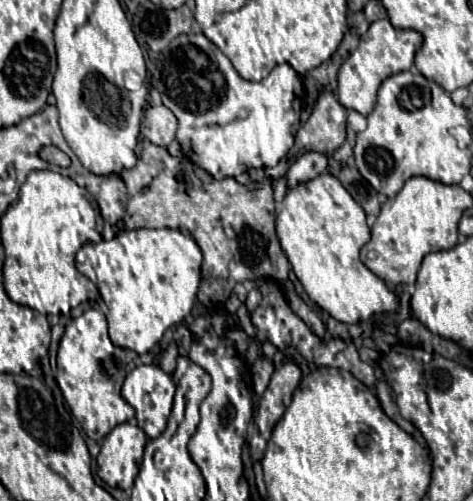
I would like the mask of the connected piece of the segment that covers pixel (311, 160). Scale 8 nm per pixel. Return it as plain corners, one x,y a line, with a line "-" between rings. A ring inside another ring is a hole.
306,152
304,156
300,156
288,170
286,178
288,178
288,188
294,188
296,184
302,184
304,180
312,180
320,174
326,172
328,166
328,158
318,154
318,152

